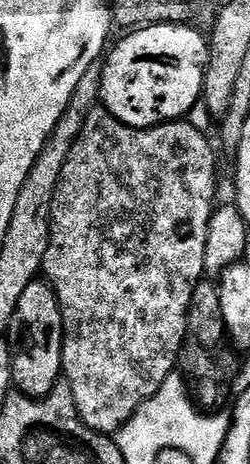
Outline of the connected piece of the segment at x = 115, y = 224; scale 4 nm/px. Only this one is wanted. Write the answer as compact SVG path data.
M104 107L91 109L86 117L84 127L80 131L78 138L74 140L72 151L64 163L54 196L50 198L50 242L48 243L48 251L44 255L42 273L45 280L49 281L50 286L53 287L54 294L58 296L58 306L62 312L62 373L64 374L64 381L69 385L69 397L77 409L78 417L91 428L98 430L99 433L109 434L111 432L110 429L114 431L126 424L136 408L136 401L133 401L133 397L141 389L148 388L147 390L149 390L151 387L161 385L168 374L175 372L179 353L188 337L186 336L186 312L189 311L190 304L195 300L196 293L182 293L182 297L173 298L174 317L170 317L170 341L166 341L166 337L162 337L162 333L166 333L166 301L158 299L158 306L162 308L162 315L160 315L162 319L158 323L158 329L146 329L146 357L112 357L110 355L110 353L116 353L116 347L110 347L112 343L108 343L108 333L112 335L110 341L116 341L116 331L120 331L120 323L82 325L86 321L86 297L116 299L116 291L146 291L146 283L148 283L148 287L154 289L154 291L146 291L147 298L149 293L160 293L160 289L152 287L152 285L156 285L156 277L148 277L146 279L146 267L156 267L156 265L166 267L166 271L162 269L162 273L168 275L180 263L194 263L194 255L207 255L206 235L209 233L211 214L216 209L214 184L217 183L218 177L214 174L214 149L210 146L209 139L196 126L189 125L188 122L189 120L186 119L163 121L159 124L151 125L149 129L137 129L131 125L125 125L123 121L113 117Z

